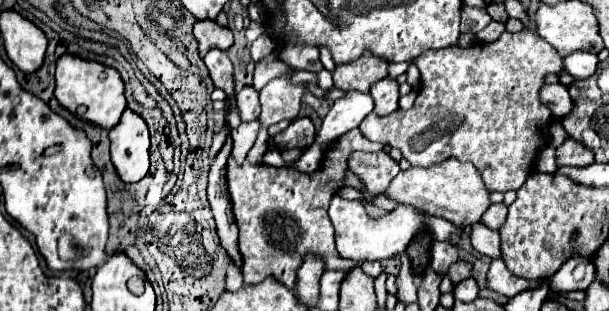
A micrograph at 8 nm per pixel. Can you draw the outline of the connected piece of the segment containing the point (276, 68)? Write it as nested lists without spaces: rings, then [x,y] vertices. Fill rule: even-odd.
[[[271,53],[269,57],[265,57],[263,61],[257,63],[257,67],[255,67],[255,81],[253,81],[253,87],[255,87],[257,91],[261,91],[265,83],[269,83],[269,81],[275,79],[275,77],[285,75],[287,71],[289,71],[289,65],[285,65],[283,61],[277,59],[275,53]]]

